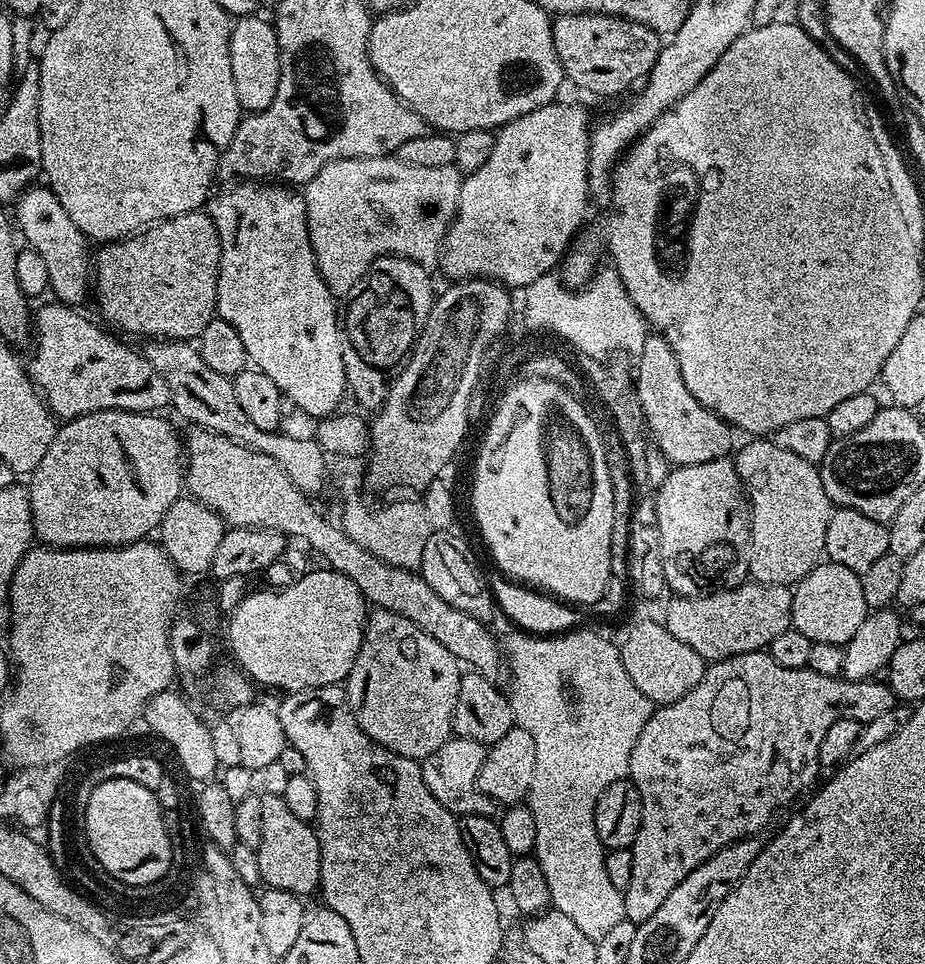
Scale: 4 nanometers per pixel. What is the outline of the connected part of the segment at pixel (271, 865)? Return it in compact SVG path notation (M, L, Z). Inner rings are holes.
M261 795L262 836L261 842L255 847L258 869L261 870L261 881L269 888L286 890L301 898L308 898L320 887L320 839L316 836L316 828L309 821L294 818L290 814L290 806L286 806L283 796Z

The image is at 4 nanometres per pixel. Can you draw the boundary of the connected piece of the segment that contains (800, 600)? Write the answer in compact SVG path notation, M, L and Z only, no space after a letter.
M831 562L817 564L801 578L792 593L792 627L802 630L802 634L806 634L806 638L810 638L814 644L818 642L830 642L841 646L847 644L854 630L862 626L862 622L868 615L870 609L866 598L862 598L862 582L859 575L841 564Z

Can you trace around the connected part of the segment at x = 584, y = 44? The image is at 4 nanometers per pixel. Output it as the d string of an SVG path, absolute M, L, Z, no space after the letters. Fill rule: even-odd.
M589 12L556 16L552 22L552 33L554 50L558 50L565 77L596 96L616 96L619 92L626 91L635 80L643 81L654 66L662 47L661 33L650 30L644 24L623 20L620 16L603 16Z

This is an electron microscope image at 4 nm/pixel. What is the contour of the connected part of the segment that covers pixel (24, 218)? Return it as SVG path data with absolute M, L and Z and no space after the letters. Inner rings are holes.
M47 186L29 187L20 193L15 201L14 224L19 235L24 235L23 243L38 254L42 254L42 262L46 262L48 286L59 303L80 306L84 295L90 292L90 252L88 256L89 241L78 230L74 222L70 222L70 214L62 210L62 202Z

